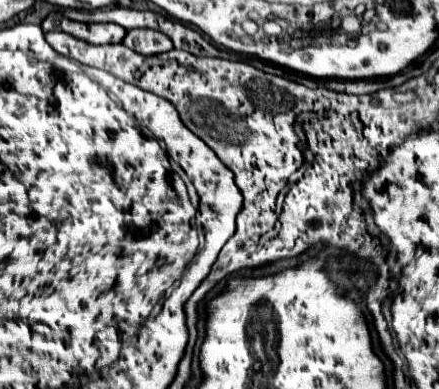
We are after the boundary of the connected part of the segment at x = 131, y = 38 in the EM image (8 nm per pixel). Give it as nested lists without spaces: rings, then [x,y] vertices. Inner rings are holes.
[[[133,29],[127,31],[123,45],[127,45],[129,49],[141,53],[141,55],[159,55],[165,51],[171,51],[171,39],[163,33],[155,33],[153,29]]]

